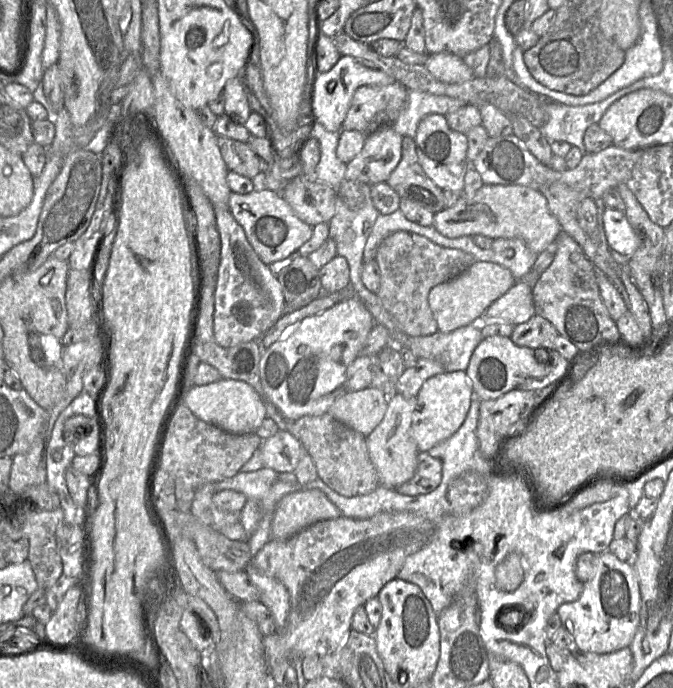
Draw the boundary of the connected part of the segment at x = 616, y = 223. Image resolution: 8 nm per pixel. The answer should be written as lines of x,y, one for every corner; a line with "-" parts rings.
606,208
603,214
604,230
610,249
631,257
641,243
624,212

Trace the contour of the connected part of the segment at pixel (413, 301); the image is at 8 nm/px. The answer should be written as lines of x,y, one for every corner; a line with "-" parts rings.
408,231
387,236
377,249
376,261
380,269
380,288
376,295
399,329
408,336
426,336
438,331
428,302
431,289
457,277
476,262
467,252
442,247

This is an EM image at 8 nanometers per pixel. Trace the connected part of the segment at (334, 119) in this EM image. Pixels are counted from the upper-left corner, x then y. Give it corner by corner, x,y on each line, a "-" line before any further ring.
342,55
334,67
325,73
317,73
312,98
312,111
316,122
330,132
340,132
356,90
362,86
387,86
396,80
385,72
365,66
352,56

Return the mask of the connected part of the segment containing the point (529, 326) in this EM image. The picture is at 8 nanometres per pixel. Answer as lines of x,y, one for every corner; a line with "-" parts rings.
535,314
528,321
515,325
510,339
518,346
554,349
558,335
558,331
550,321

